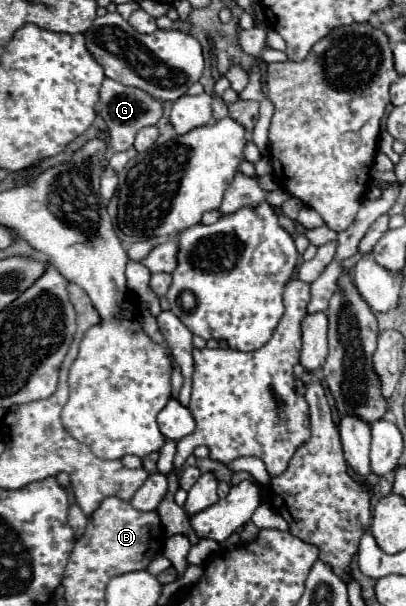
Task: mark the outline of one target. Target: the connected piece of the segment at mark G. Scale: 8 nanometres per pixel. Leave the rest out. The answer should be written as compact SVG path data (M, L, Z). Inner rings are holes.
M106 78L102 82L102 88L100 88L98 112L100 112L102 120L106 122L106 130L108 130L108 136L110 136L110 148L114 152L120 152L120 150L132 148L136 132L140 128L152 126L162 118L162 102L158 102L158 98L154 98L152 94L146 94L144 90L124 86L124 84L116 82L116 80Z

